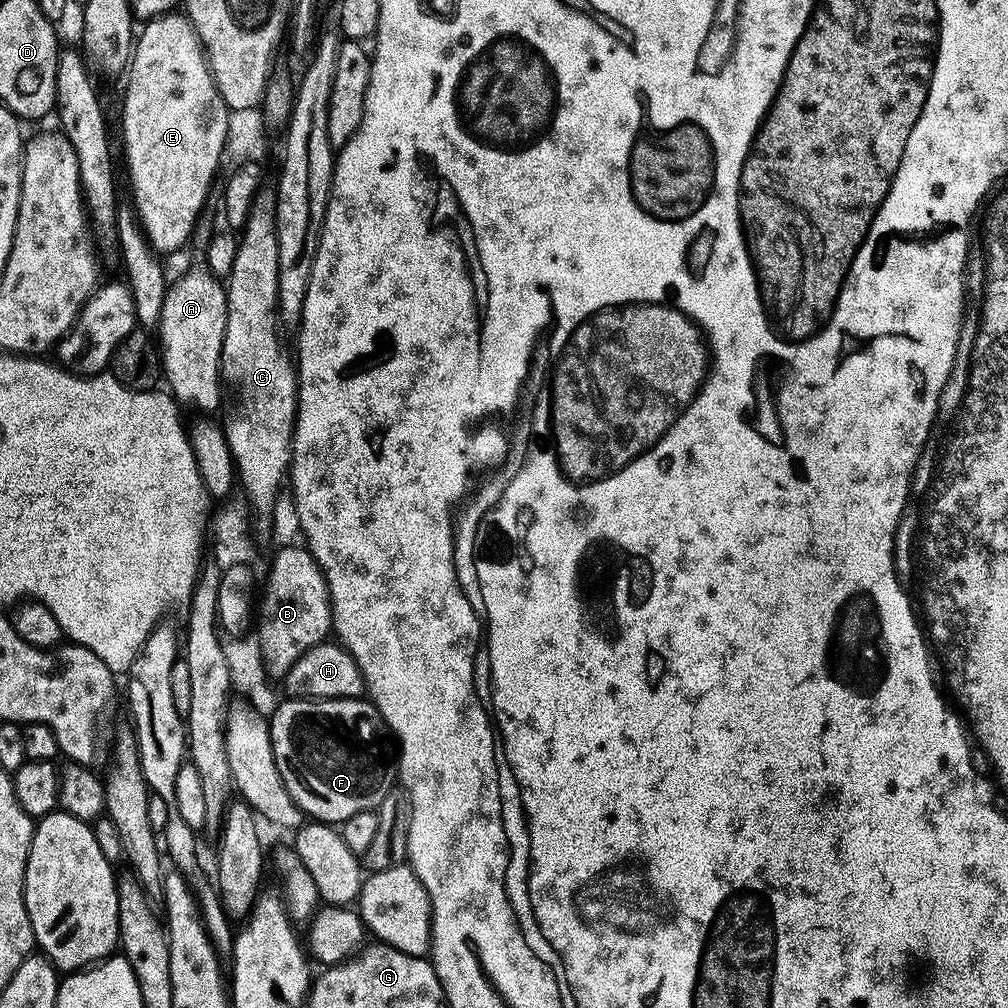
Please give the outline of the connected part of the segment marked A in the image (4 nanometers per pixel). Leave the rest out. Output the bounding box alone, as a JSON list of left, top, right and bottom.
[158,264,227,414]

